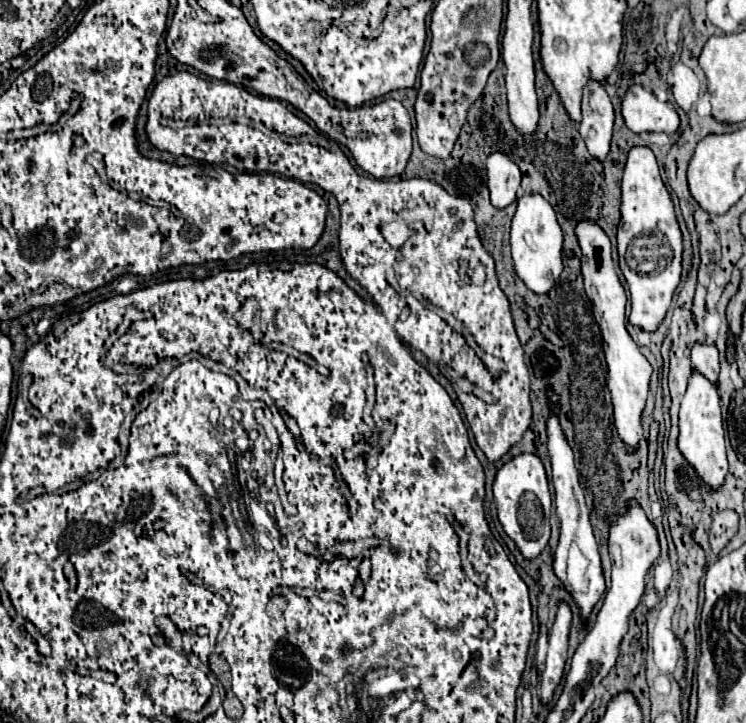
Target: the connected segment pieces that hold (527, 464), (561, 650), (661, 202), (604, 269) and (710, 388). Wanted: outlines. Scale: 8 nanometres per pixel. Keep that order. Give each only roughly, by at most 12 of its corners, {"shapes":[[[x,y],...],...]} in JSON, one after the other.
{"shapes":[[[537,454],[505,462],[499,522],[525,558],[549,542],[551,494]],[[559,604],[549,630],[541,700],[549,704],[567,660],[571,610]],[[655,154],[621,180],[619,266],[629,322],[653,332],[679,284],[683,242]],[[581,220],[585,294],[601,328],[613,418],[641,438],[651,364],[625,328],[627,296],[599,224]],[[697,370],[679,450],[711,490],[729,472],[717,388]]]}

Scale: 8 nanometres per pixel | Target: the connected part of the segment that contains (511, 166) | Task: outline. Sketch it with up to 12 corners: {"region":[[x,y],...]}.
{"region":[[489,154],[491,204],[505,208],[521,188],[521,170],[507,154]]}

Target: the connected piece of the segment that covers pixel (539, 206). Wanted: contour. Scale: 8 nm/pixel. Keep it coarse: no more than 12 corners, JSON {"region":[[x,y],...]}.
{"region":[[523,194],[511,222],[517,276],[545,294],[563,272],[553,206]]}

